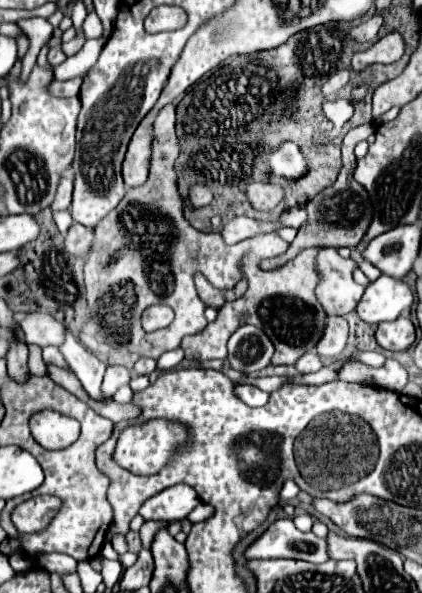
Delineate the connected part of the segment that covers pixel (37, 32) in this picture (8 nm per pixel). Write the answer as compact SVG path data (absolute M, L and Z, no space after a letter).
M29 18L29 20L19 20L19 28L25 32L25 36L31 42L27 54L21 60L21 64L23 64L23 72L21 74L27 76L31 72L31 68L35 66L41 48L51 40L53 26L45 18Z

